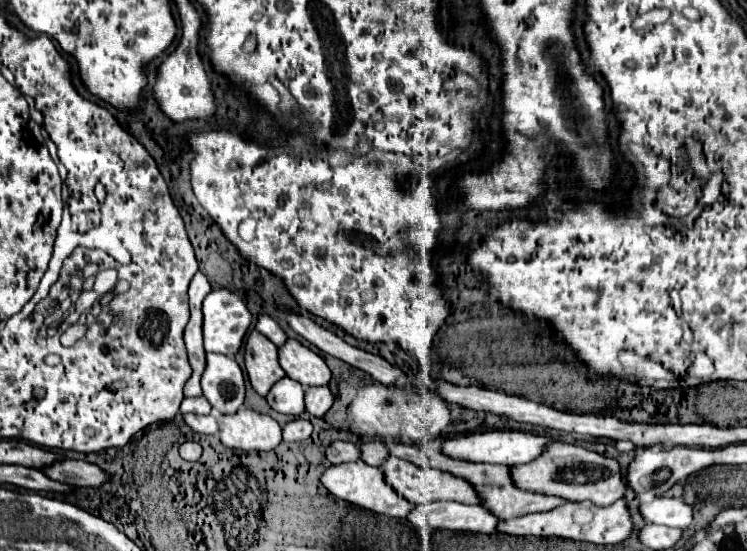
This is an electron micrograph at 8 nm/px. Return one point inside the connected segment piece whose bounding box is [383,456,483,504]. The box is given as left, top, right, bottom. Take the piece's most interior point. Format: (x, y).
(419, 486)

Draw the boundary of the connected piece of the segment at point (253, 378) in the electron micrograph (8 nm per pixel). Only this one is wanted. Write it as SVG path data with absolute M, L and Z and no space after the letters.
M253 330L247 338L245 366L247 366L249 382L259 396L267 396L273 384L285 378L285 372L279 366L277 346L257 330Z

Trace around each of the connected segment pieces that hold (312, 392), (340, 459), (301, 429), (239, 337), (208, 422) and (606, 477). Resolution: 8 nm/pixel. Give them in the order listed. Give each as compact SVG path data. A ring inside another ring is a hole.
M319 386L319 388L309 388L305 394L305 406L307 406L307 414L317 416L317 418L325 418L325 414L331 410L335 398L333 392L327 386Z
M333 442L327 446L325 456L331 464L343 464L343 462L357 462L361 460L361 450L357 444L351 442Z
M297 418L297 420L283 426L283 440L285 442L303 442L311 436L311 432L313 432L311 422L303 420L303 418Z
M215 288L203 300L203 338L207 352L235 358L249 326L251 312L235 292Z
M185 414L185 422L199 434L219 434L219 418L209 416L197 416L197 414Z
M561 440L553 442L553 446L545 450L543 458L535 458L525 466L513 466L513 478L517 478L517 486L537 490L539 494L559 494L571 502L591 500L597 506L609 506L625 496L625 480L615 458L565 444Z

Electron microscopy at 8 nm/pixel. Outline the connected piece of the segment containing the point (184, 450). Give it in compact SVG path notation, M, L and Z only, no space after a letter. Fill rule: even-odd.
M183 442L179 448L179 454L183 460L199 460L203 454L203 448L199 442Z

